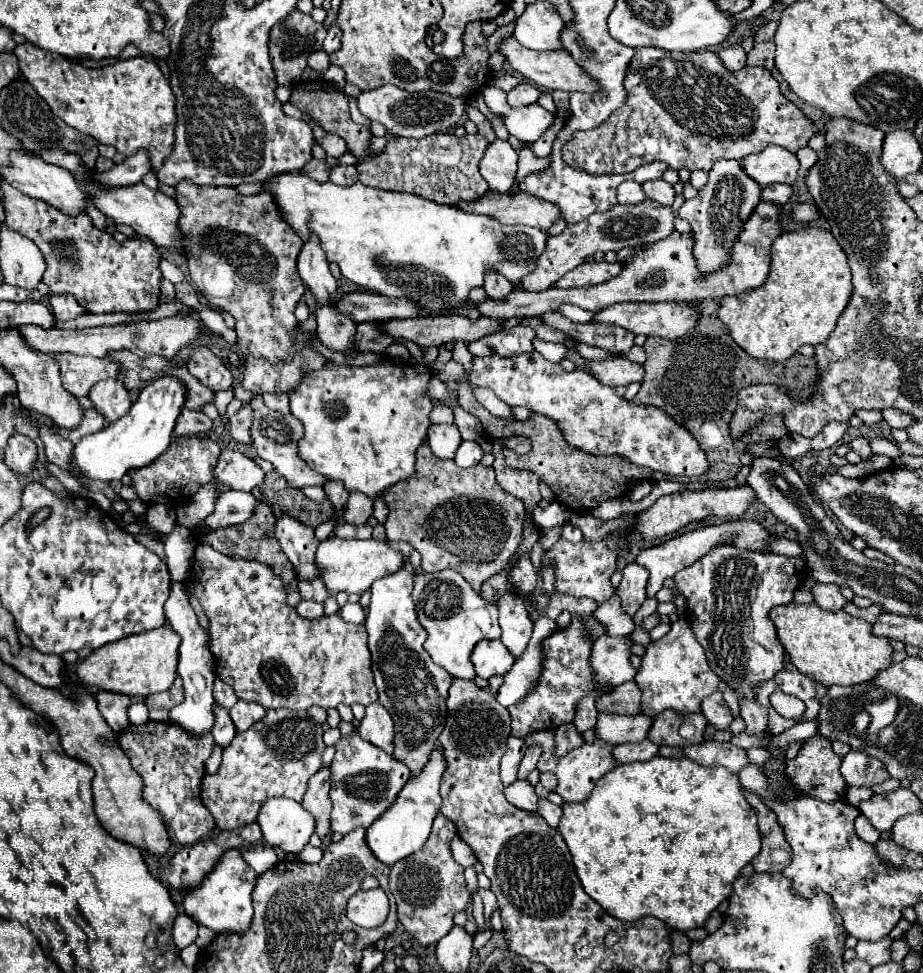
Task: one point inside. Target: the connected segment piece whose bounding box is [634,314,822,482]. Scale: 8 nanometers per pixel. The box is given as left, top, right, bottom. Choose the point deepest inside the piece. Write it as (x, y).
(697, 378)

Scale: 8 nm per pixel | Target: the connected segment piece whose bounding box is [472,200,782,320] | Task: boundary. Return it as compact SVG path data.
M762 200L756 206L756 210L748 216L748 220L744 222L742 232L738 234L738 238L732 246L730 262L724 266L724 270L718 270L718 272L712 272L706 276L702 276L700 270L696 268L696 258L692 252L694 234L692 232L680 234L674 230L668 238L642 246L642 250L638 250L628 260L628 264L620 276L616 276L600 286L570 288L570 290L548 288L544 292L514 290L504 300L486 298L484 302L474 304L472 308L476 308L480 312L480 316L486 316L486 318L508 320L508 318L542 316L544 312L560 310L562 304L574 304L584 310L600 312L618 302L682 302L682 300L720 300L724 296L738 296L738 294L754 290L766 282L768 272L770 272L770 262L772 262L770 248L772 248L772 242L782 234L780 214L782 214L780 206L776 206L774 202Z

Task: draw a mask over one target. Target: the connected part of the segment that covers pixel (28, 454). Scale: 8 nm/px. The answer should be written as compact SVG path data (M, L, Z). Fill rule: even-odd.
M14 434L8 440L8 450L6 450L6 462L12 466L12 470L24 474L32 468L34 460L36 460L36 446L32 446L30 438Z

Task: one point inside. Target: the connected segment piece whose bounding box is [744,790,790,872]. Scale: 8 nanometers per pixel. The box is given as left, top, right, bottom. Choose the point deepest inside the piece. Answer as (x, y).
(774, 855)

